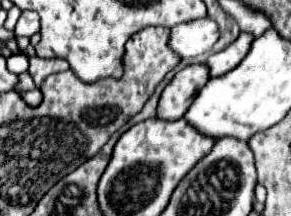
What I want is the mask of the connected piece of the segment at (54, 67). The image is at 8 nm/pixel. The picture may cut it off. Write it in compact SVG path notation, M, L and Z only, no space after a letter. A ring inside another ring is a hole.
M31 57L31 65L29 65L29 73L33 77L33 81L37 83L37 87L41 85L41 81L47 75L59 73L59 71L67 71L67 61L65 59L43 59L43 57Z

